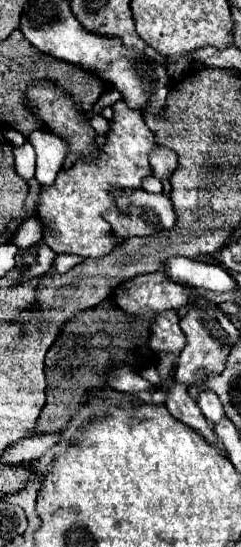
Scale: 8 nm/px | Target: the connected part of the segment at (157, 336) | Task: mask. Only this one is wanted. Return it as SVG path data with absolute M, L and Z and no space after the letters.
M177 313L161 315L161 331L153 325L151 337L149 337L149 347L157 353L171 353L173 357L177 357L183 351L185 339L183 339L183 331L179 327Z

